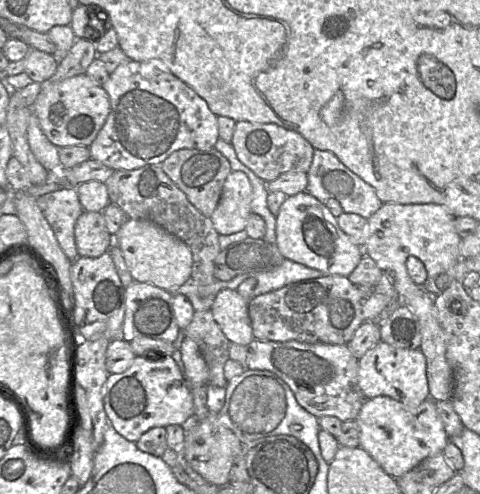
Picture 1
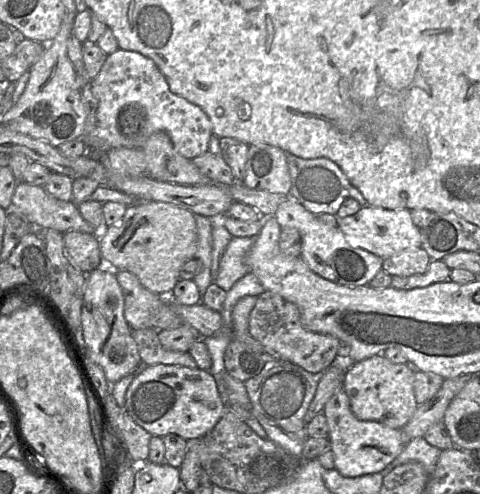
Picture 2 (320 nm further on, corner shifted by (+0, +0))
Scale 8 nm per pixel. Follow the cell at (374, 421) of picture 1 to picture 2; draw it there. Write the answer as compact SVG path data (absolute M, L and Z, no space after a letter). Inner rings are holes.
M343 388L328 400L323 414L329 427L328 439L335 458L335 469L345 477L360 477L381 472L394 461L408 442L402 429L393 429L374 421L359 420L353 414Z

